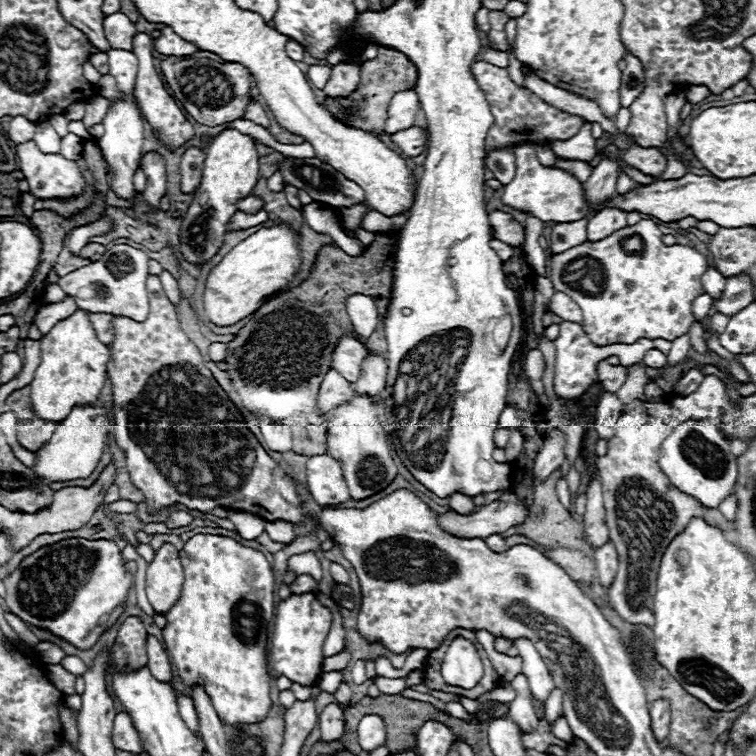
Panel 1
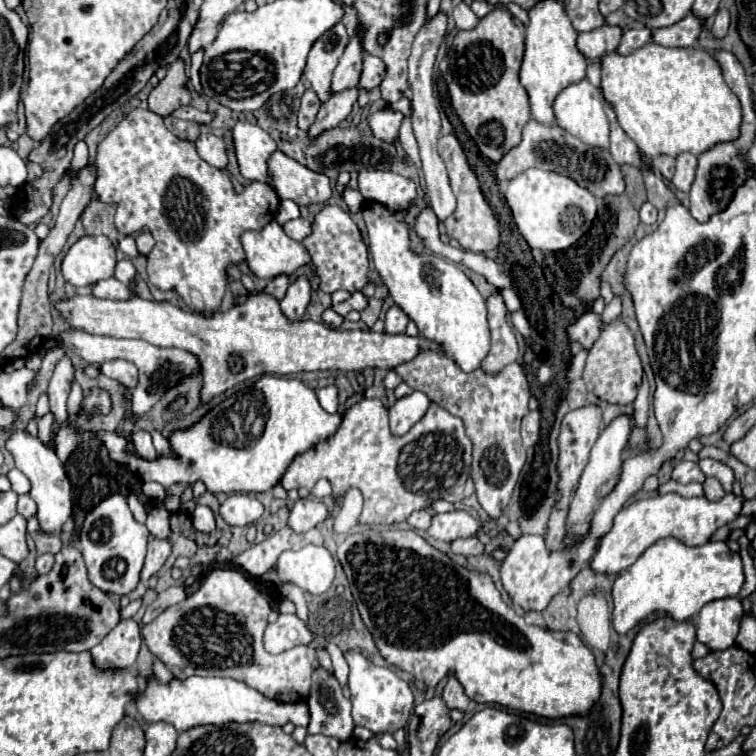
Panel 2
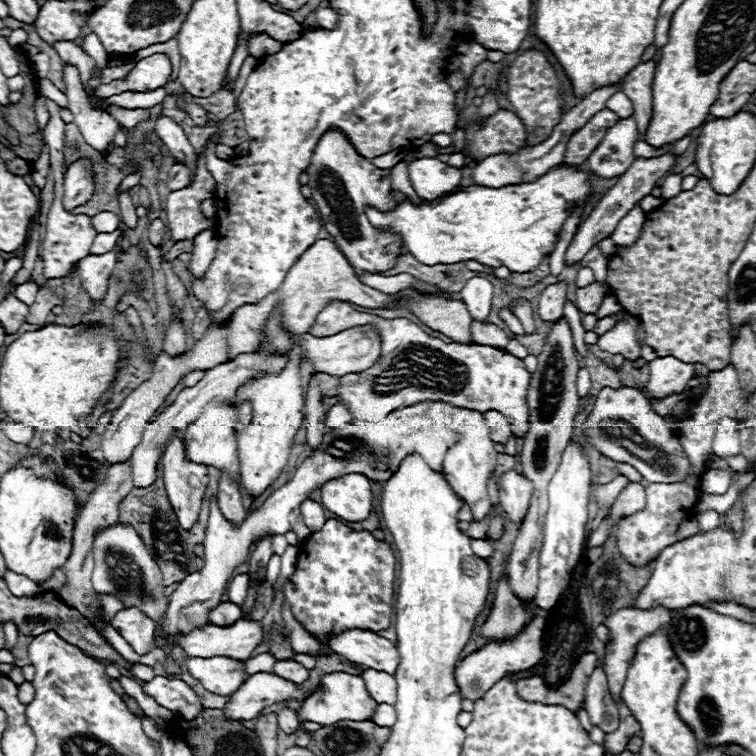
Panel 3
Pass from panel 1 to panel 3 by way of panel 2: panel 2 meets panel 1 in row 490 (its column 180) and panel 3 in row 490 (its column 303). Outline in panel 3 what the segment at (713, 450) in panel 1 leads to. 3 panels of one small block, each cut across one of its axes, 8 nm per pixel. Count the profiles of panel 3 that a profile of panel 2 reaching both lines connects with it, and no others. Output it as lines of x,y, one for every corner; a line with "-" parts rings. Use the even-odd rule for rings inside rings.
708,470
702,476
700,488
706,494
724,494
730,486
730,472
728,470

